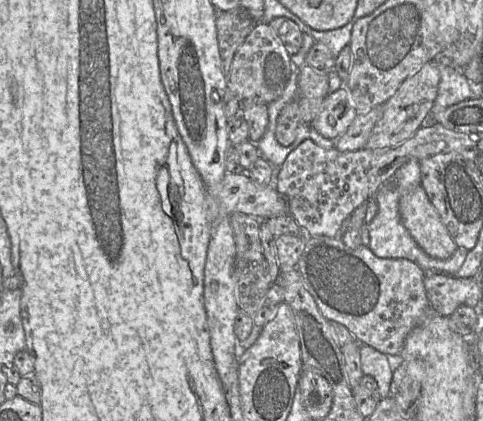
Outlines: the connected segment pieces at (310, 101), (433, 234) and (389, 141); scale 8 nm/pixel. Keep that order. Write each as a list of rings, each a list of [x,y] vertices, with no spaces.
[[[306,63],[297,67],[297,70],[297,97],[281,110],[276,123],[275,136],[283,146],[294,141],[300,125],[311,123],[329,93],[327,73],[317,72]]]
[[[421,185],[399,200],[401,221],[416,243],[430,256],[449,258],[457,244]]]
[[[436,61],[423,65],[415,74],[406,78],[397,91],[382,105],[380,115],[365,147],[381,150],[397,146],[412,137],[430,116],[438,93],[440,71]]]

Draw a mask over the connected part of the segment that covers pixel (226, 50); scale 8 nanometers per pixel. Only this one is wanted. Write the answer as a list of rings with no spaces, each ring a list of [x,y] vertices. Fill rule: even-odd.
[[[241,6],[215,11],[220,58],[227,80],[236,51],[258,22]]]

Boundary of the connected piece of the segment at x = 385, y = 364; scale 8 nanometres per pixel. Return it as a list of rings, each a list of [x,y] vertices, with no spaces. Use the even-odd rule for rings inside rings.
[[[364,343],[360,345],[362,372],[376,380],[382,398],[391,395],[393,371],[400,358],[400,356],[387,356]]]

